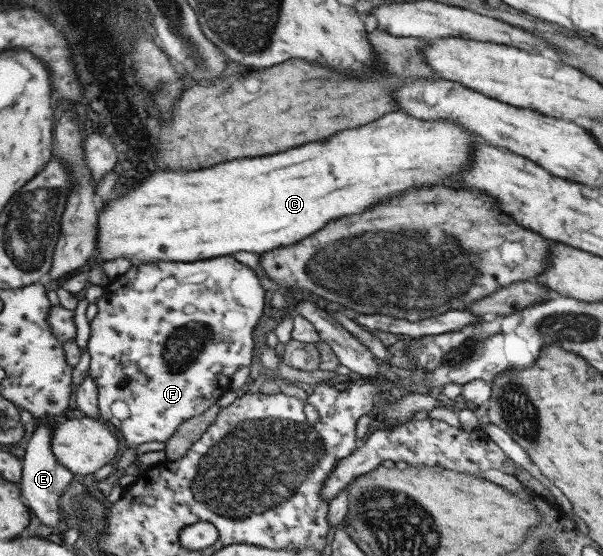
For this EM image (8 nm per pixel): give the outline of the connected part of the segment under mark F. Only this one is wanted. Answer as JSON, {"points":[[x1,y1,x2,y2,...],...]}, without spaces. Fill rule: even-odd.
{"points":[[233,255,220,256,198,260,195,262,151,262,151,264,131,265,129,270,118,277,113,278,104,287,103,294,98,298,97,314,90,321,90,337,88,340,88,352,90,354,89,375,97,384,98,408,102,419,111,422,117,432,121,432,121,438,127,448,136,448,144,443,155,442,164,445,173,434,183,425,183,422,191,418,200,416,211,406,217,404,222,396,231,390,231,376,244,366,251,364,253,350,255,350,255,340,253,340,253,330,263,318,263,308,265,308,266,289,261,285,257,274,250,267,238,262],[115,401,123,401,129,407,131,416,127,420,118,420,110,410,111,404]]}

